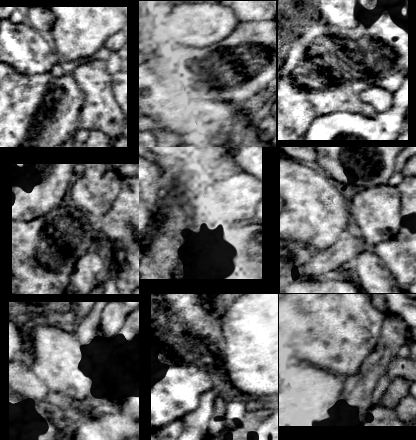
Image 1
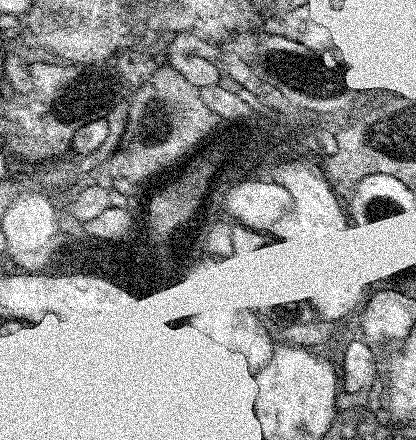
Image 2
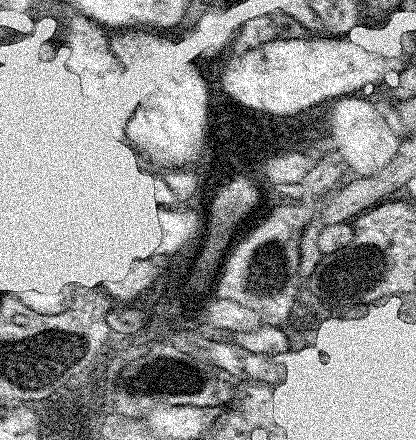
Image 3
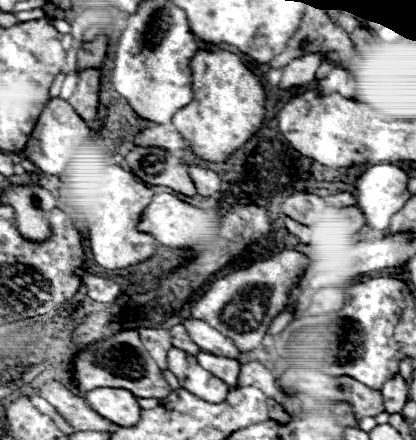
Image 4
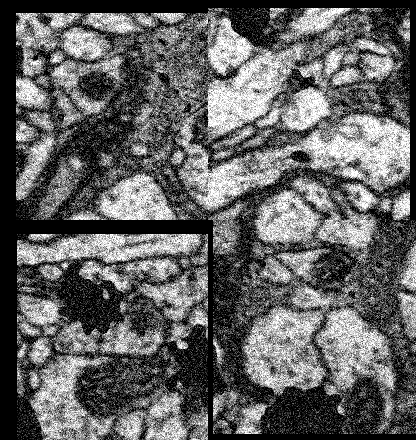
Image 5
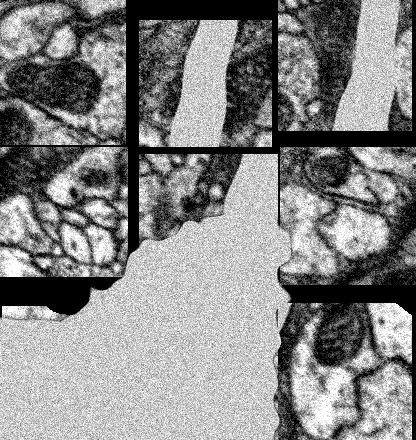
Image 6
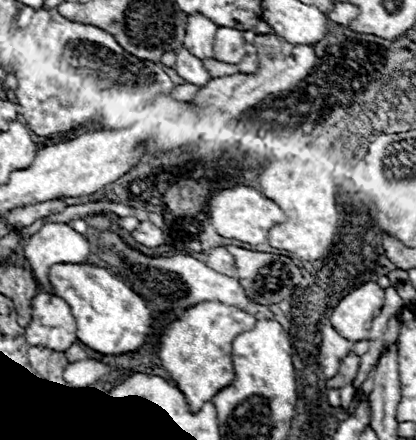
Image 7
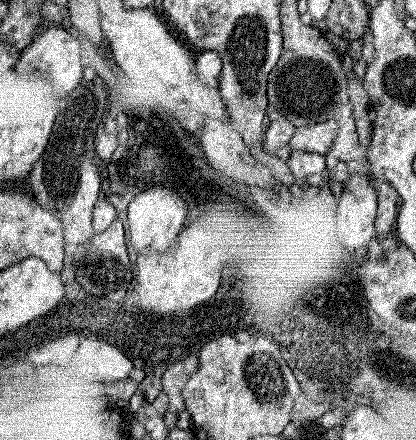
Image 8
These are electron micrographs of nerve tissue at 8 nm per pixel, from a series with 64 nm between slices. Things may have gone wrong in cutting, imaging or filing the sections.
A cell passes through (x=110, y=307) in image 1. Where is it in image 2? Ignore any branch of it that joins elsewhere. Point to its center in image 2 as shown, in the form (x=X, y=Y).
(x=91, y=200)

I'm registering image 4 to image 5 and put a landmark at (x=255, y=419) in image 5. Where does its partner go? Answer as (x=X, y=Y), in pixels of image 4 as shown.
(x=267, y=40)

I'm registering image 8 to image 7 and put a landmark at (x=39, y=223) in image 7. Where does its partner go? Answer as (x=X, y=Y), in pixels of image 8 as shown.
(x=80, y=35)

